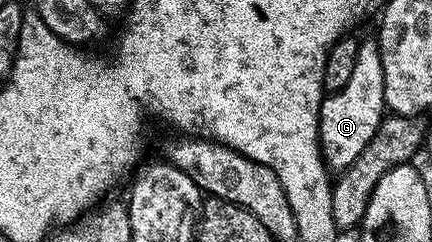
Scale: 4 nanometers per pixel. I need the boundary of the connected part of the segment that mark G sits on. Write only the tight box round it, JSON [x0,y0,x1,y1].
[318,41,387,171]

